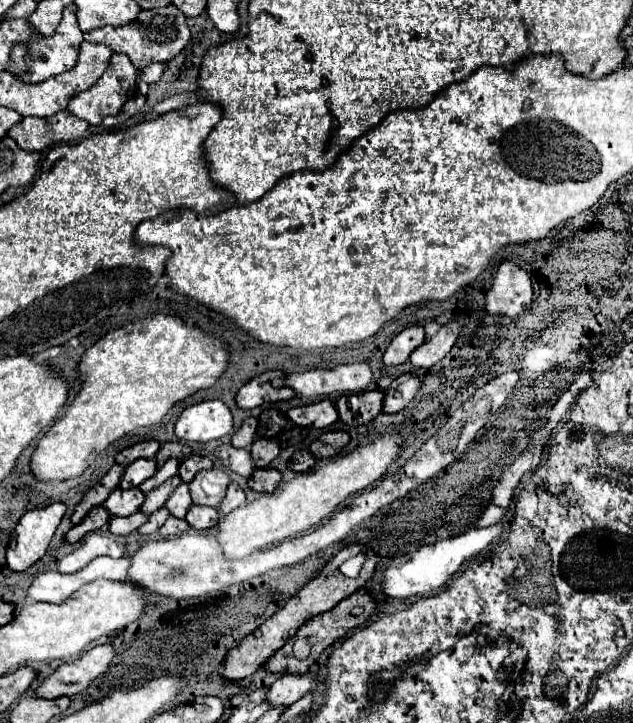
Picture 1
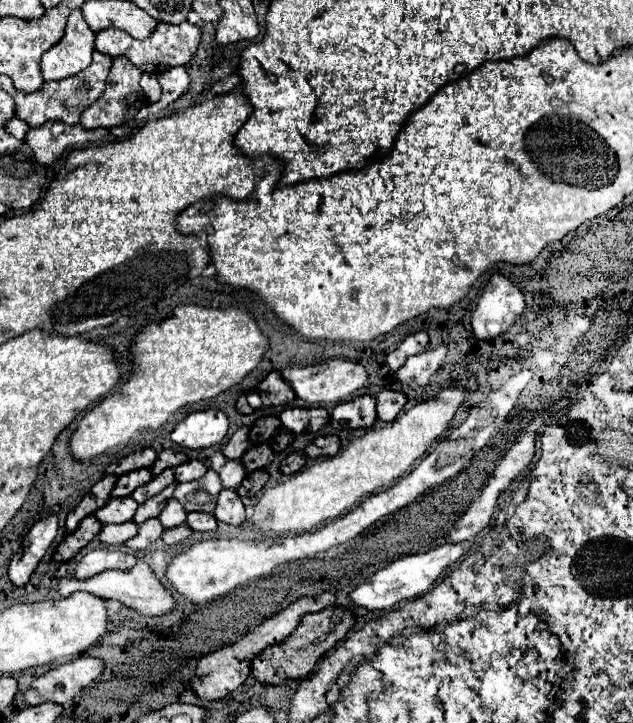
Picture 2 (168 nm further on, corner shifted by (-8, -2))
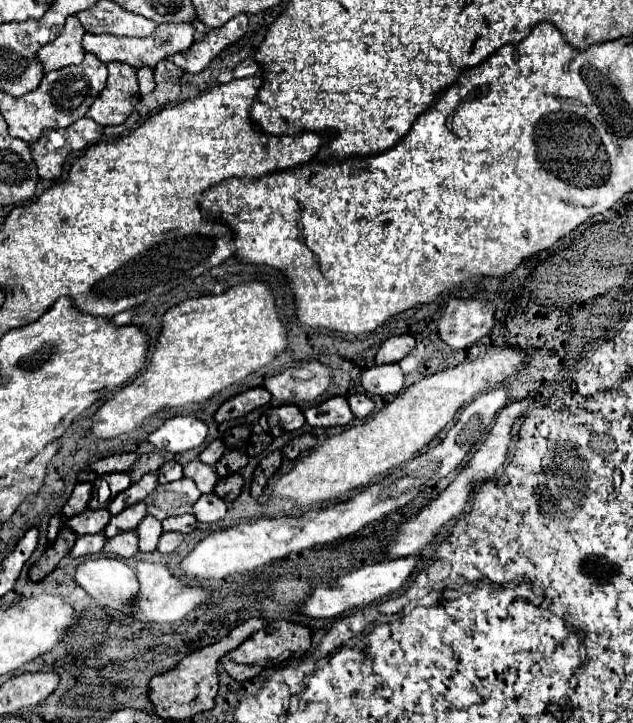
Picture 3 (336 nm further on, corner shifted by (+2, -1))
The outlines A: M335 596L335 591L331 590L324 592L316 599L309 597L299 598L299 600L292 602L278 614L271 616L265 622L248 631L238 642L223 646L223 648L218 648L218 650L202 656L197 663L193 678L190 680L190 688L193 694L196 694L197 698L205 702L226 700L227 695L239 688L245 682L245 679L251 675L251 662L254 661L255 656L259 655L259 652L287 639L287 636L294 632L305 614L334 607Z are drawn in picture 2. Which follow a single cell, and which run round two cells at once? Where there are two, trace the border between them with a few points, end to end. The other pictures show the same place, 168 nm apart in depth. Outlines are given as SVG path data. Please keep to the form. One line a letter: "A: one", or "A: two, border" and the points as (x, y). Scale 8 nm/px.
A: one

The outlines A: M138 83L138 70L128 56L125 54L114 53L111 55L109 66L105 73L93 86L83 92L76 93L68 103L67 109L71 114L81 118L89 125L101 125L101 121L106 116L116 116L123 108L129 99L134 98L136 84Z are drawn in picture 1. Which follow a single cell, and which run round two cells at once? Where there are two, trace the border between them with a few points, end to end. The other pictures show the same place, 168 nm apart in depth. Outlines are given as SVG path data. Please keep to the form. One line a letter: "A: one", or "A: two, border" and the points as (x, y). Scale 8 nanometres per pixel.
A: one

